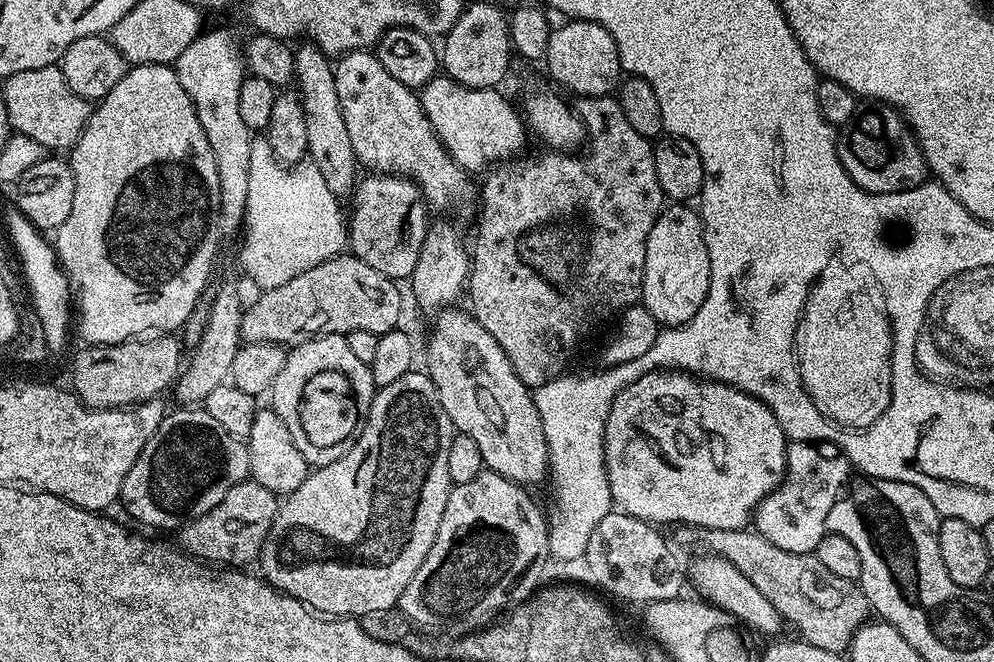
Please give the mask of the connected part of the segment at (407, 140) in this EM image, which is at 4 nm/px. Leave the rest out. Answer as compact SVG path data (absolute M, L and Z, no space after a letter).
M375 51L346 52L335 61L334 71L338 98L342 102L342 118L354 145L354 154L363 167L365 164L376 174L415 180L433 209L452 208L471 200L473 203L473 177L459 168L442 146L434 126L430 126L430 118L426 118L419 95L402 86L398 78L390 78Z

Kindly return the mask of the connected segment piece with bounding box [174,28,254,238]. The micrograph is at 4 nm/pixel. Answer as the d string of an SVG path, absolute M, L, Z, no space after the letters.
M216 28L213 32L209 30L201 31L200 37L194 42L190 42L190 46L186 46L186 50L182 50L182 54L176 60L174 65L178 74L178 82L182 82L182 90L186 90L186 94L190 94L190 98L196 107L198 114L198 122L202 122L202 130L206 134L206 142L210 142L210 150L214 150L214 162L218 166L218 182L220 183L220 234L221 237L228 238L241 229L246 214L246 194L250 188L250 150L254 139L253 129L246 126L246 122L242 122L242 114L238 112L238 94L242 91L242 82L246 75L246 57L242 51L241 41L236 41L236 36L228 28Z

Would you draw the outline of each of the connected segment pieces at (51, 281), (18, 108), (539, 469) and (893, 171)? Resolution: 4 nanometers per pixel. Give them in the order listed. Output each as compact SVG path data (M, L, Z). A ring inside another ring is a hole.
M8 202L8 205L4 208L4 212L8 215L6 218L6 228L20 260L19 262L17 258L22 278L25 284L27 282L30 290L30 296L32 298L32 303L30 304L33 312L41 322L41 326L47 338L47 345L51 347L53 352L63 352L66 347L66 341L70 338L68 328L70 326L70 294L72 294L72 287L67 273L60 267L60 263L56 258L55 247L49 242L49 239L47 242L43 237L45 235L19 212L19 208L17 208L16 205Z
M56 64L38 70L22 70L7 77L3 84L2 103L6 106L9 125L19 135L34 138L34 142L41 144L45 150L68 150L83 134L86 122L92 115L93 105L78 98L78 94L66 86L66 78Z
M452 306L441 311L435 317L436 325L428 336L427 371L438 390L438 398L442 402L442 410L450 418L453 429L461 436L474 438L478 450L482 450L485 469L502 474L502 478L510 478L515 484L533 486L549 479L548 447L544 423L538 414L538 406L534 406L532 392L518 378L514 366L510 366L510 358L502 354L502 346L486 334L486 330L477 322L476 317L467 311L459 312L459 307Z
M864 102L838 132L836 149L846 174L868 192L904 192L925 183L929 175L916 134L891 104Z

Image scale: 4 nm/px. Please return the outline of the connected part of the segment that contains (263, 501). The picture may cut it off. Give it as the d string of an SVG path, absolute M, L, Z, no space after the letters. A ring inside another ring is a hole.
M244 480L232 487L230 494L226 494L226 498L222 498L214 510L202 514L202 518L188 521L179 529L179 547L187 555L216 566L248 566L260 555L277 507L276 493L266 490L266 486L257 480Z

